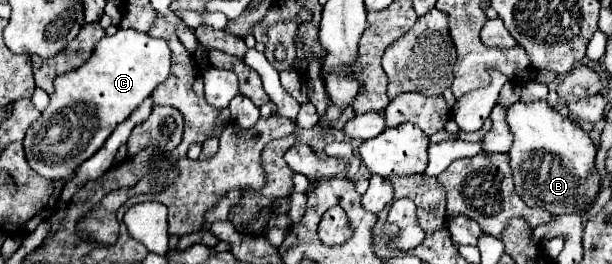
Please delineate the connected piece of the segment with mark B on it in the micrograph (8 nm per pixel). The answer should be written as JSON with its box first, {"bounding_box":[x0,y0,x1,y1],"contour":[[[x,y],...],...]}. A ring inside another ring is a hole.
{"bounding_box":[506,100,596,216],"contour":[[[546,100],[530,104],[516,102],[508,106],[506,120],[514,134],[510,166],[516,194],[520,194],[530,208],[542,208],[554,216],[576,214],[576,210],[582,212],[586,182],[596,158],[596,146],[590,136],[580,126],[574,126],[570,118],[556,114]]]}

